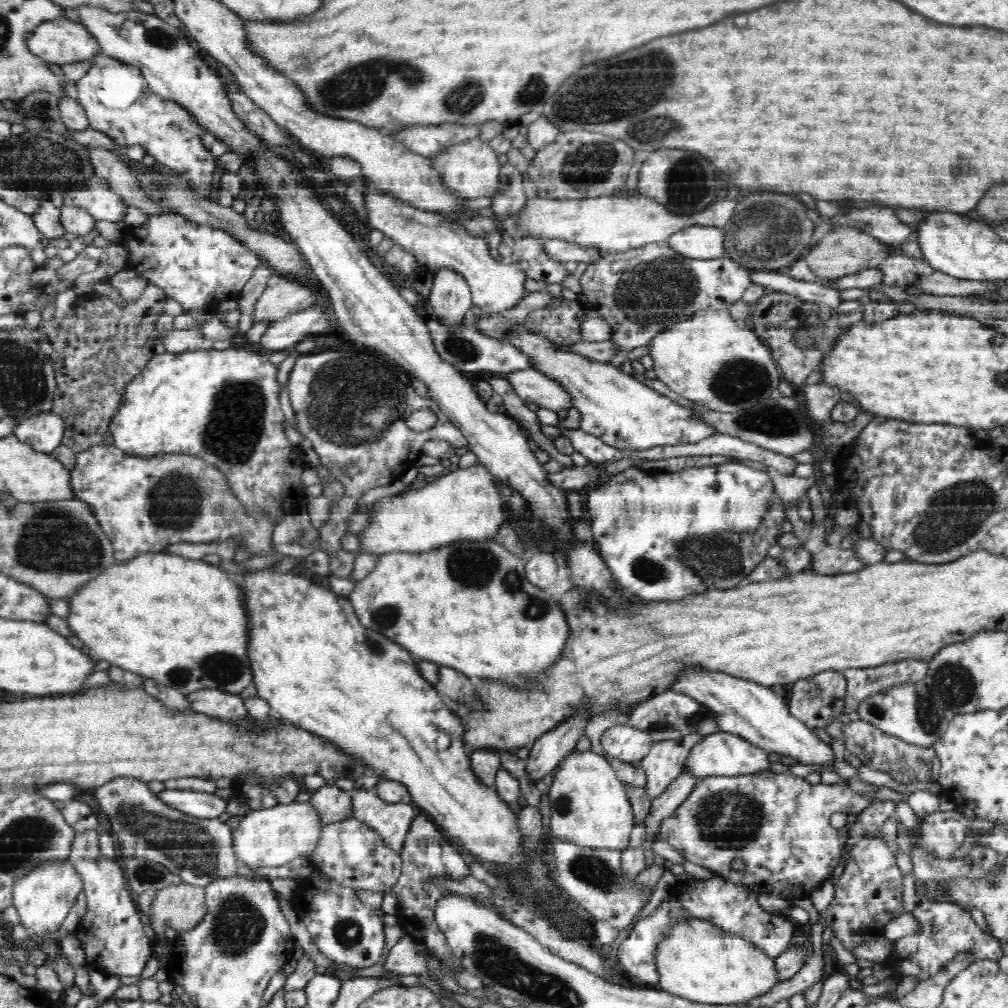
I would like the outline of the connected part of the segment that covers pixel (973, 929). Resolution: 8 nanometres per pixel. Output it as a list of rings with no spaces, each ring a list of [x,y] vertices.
[[[920,900],[912,915],[919,929],[912,933],[914,938],[906,938],[906,974],[914,974],[920,982],[936,977],[958,954],[971,956],[973,963],[976,960],[998,962],[1004,955],[1000,940],[986,936],[960,904]]]

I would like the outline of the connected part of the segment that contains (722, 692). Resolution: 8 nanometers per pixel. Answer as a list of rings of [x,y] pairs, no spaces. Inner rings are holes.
[[[698,666],[686,668],[676,682],[670,684],[668,691],[687,692],[702,704],[707,704],[712,711],[717,712],[721,731],[740,736],[767,752],[778,752],[781,756],[798,758],[802,764],[832,764],[826,770],[834,770],[836,764],[830,746],[819,740],[804,723],[791,714],[786,700],[776,694],[771,687],[757,685],[754,682],[740,681],[736,677],[717,672],[706,672]]]

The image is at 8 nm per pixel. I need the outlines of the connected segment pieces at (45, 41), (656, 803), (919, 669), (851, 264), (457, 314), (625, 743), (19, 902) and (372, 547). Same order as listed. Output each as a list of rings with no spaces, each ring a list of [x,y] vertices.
[[[62,17],[38,23],[25,44],[45,63],[58,65],[90,59],[101,52],[92,33],[84,25]]]
[[[682,770],[678,778],[675,778],[667,789],[658,797],[651,801],[648,809],[649,816],[644,820],[646,833],[650,847],[656,842],[659,836],[660,824],[666,818],[673,817],[674,811],[682,804],[694,790],[698,780],[690,772]]]
[[[901,659],[898,662],[888,662],[876,667],[846,669],[842,672],[847,681],[845,714],[851,714],[856,718],[855,716],[860,713],[860,711],[858,711],[858,705],[867,701],[868,698],[872,698],[872,696],[876,696],[876,694],[882,694],[886,692],[886,690],[890,692],[890,690],[900,685],[916,685],[923,680],[927,668],[928,662],[924,662],[923,659]]]
[[[842,222],[838,228],[826,234],[818,246],[806,252],[803,258],[819,281],[827,281],[858,274],[862,270],[877,269],[890,256],[890,252],[892,252],[892,245]]]
[[[440,268],[434,273],[434,286],[428,296],[429,309],[442,325],[458,327],[465,312],[473,306],[469,285],[450,268]]]
[[[618,723],[604,732],[601,743],[610,760],[638,763],[648,755],[653,740],[648,733],[632,728],[631,724]]]
[[[70,860],[48,862],[48,864],[40,864],[30,874],[16,880],[13,889],[13,905],[20,917],[19,923],[24,928],[32,930],[34,937],[36,935],[42,937],[48,932],[60,931],[60,924],[64,922],[78,896],[82,894],[83,879]]]
[[[480,463],[456,471],[446,471],[437,479],[430,482],[426,488],[408,492],[404,496],[394,498],[383,497],[376,499],[376,516],[372,520],[372,526],[360,534],[362,553],[374,553],[377,555],[388,554],[389,551],[422,551],[432,550],[434,547],[444,546],[446,543],[456,542],[457,539],[491,539],[494,541],[498,530],[504,524],[504,510],[500,499],[501,492],[495,484],[495,477]]]

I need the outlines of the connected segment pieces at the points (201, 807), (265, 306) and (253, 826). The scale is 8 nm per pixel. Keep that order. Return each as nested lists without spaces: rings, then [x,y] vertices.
[[[164,789],[155,796],[164,804],[197,818],[218,818],[227,805],[227,800],[214,793],[194,790]]]
[[[275,274],[268,280],[268,284],[260,298],[256,300],[256,306],[251,312],[253,324],[263,320],[272,324],[284,317],[298,313],[299,310],[308,308],[316,302],[316,292],[308,286],[302,286],[299,282],[286,280],[279,274]]]
[[[292,801],[290,804],[276,805],[272,808],[250,810],[241,817],[240,825],[233,833],[233,856],[251,869],[260,866],[284,866],[294,858],[310,859],[322,826],[324,825],[318,811],[314,810],[309,801]]]

